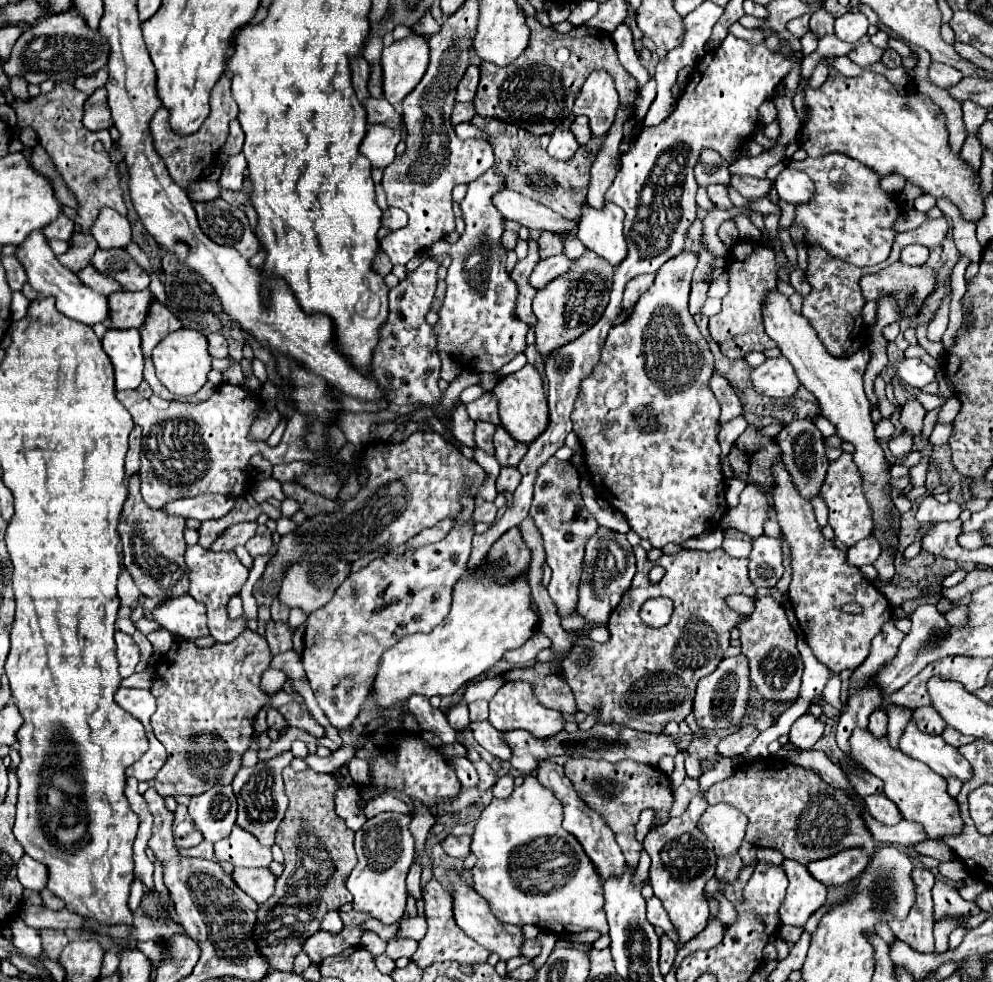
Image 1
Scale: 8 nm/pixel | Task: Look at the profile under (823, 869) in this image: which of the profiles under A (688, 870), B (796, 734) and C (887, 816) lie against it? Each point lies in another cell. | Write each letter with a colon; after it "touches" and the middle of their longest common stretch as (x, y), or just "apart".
A: apart
B: apart
C: apart

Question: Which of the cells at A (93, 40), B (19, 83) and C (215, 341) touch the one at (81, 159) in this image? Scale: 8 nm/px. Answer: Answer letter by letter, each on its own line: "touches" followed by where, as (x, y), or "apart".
A: touches (65, 82)
B: touches (21, 98)
C: apart

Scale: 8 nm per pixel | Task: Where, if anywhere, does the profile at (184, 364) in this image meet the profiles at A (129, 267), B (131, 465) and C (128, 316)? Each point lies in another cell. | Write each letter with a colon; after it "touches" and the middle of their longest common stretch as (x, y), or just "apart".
A: apart
B: apart
C: apart

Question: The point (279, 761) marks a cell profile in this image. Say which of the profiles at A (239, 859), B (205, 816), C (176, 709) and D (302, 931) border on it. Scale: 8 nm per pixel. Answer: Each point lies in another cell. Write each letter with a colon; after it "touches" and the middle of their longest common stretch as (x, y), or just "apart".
A: touches (252, 835)
B: touches (236, 803)
C: touches (235, 775)
D: touches (287, 802)

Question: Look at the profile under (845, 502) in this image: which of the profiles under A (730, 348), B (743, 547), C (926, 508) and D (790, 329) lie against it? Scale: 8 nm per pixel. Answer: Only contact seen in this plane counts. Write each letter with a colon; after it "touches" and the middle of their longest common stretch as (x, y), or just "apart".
A: apart
B: apart
C: apart
D: touches (864, 492)

